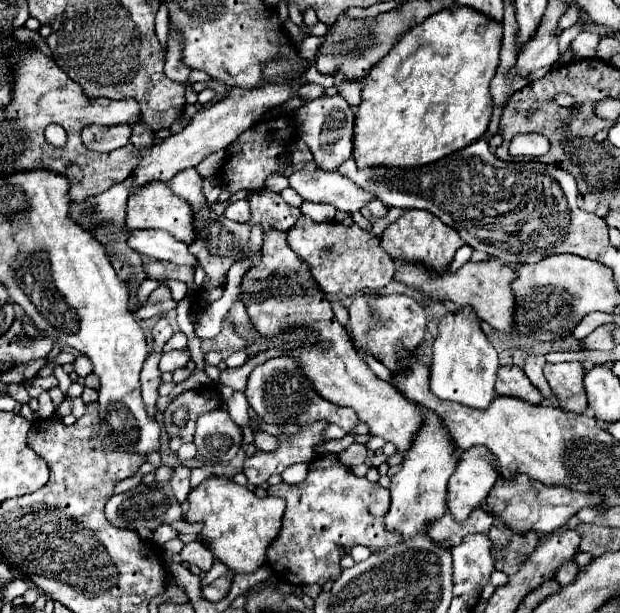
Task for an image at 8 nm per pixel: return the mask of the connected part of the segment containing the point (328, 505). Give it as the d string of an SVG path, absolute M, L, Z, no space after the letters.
M334 453L312 459L308 477L302 483L270 485L268 495L286 501L282 529L266 549L266 561L274 565L272 569L286 583L302 587L312 583L324 585L326 581L338 579L342 571L340 545L348 553L354 545L366 545L376 551L400 543L400 535L388 531L382 521L390 507L388 489L356 477Z

